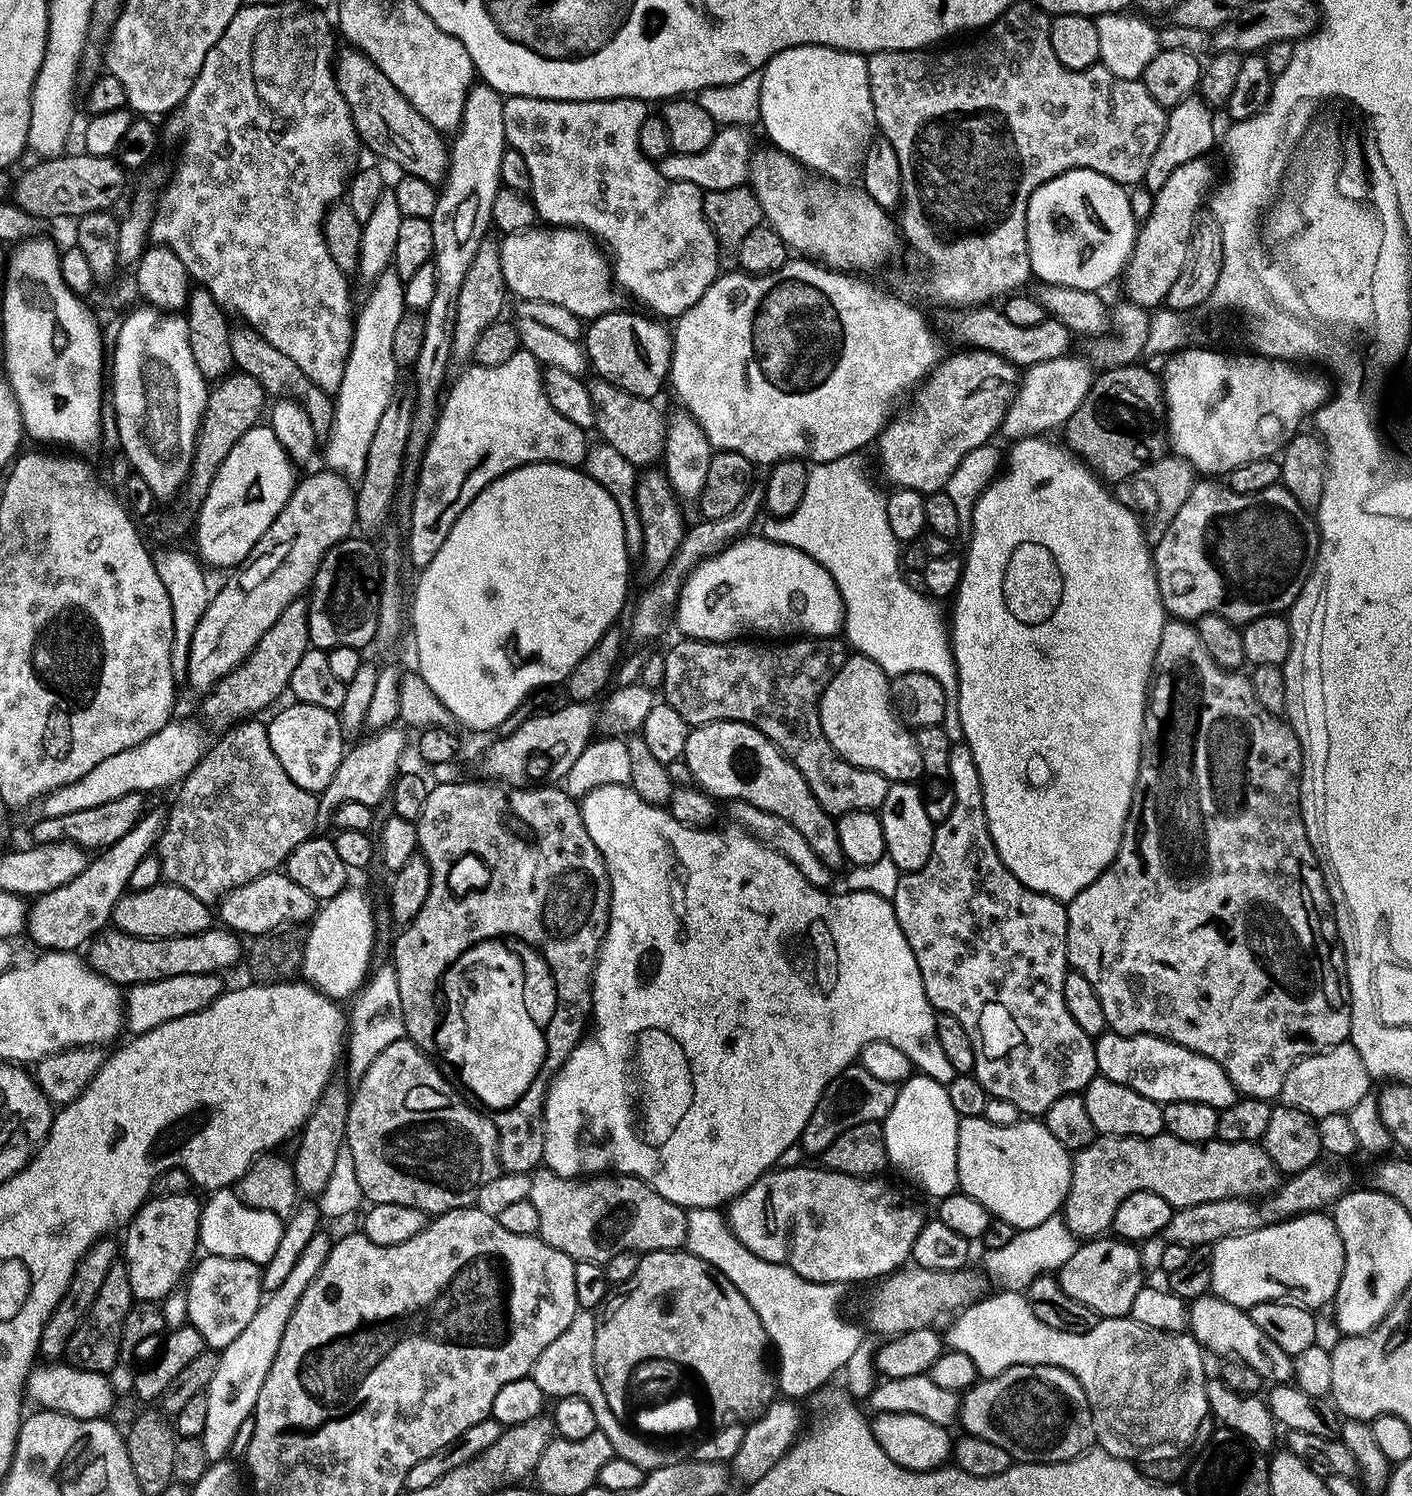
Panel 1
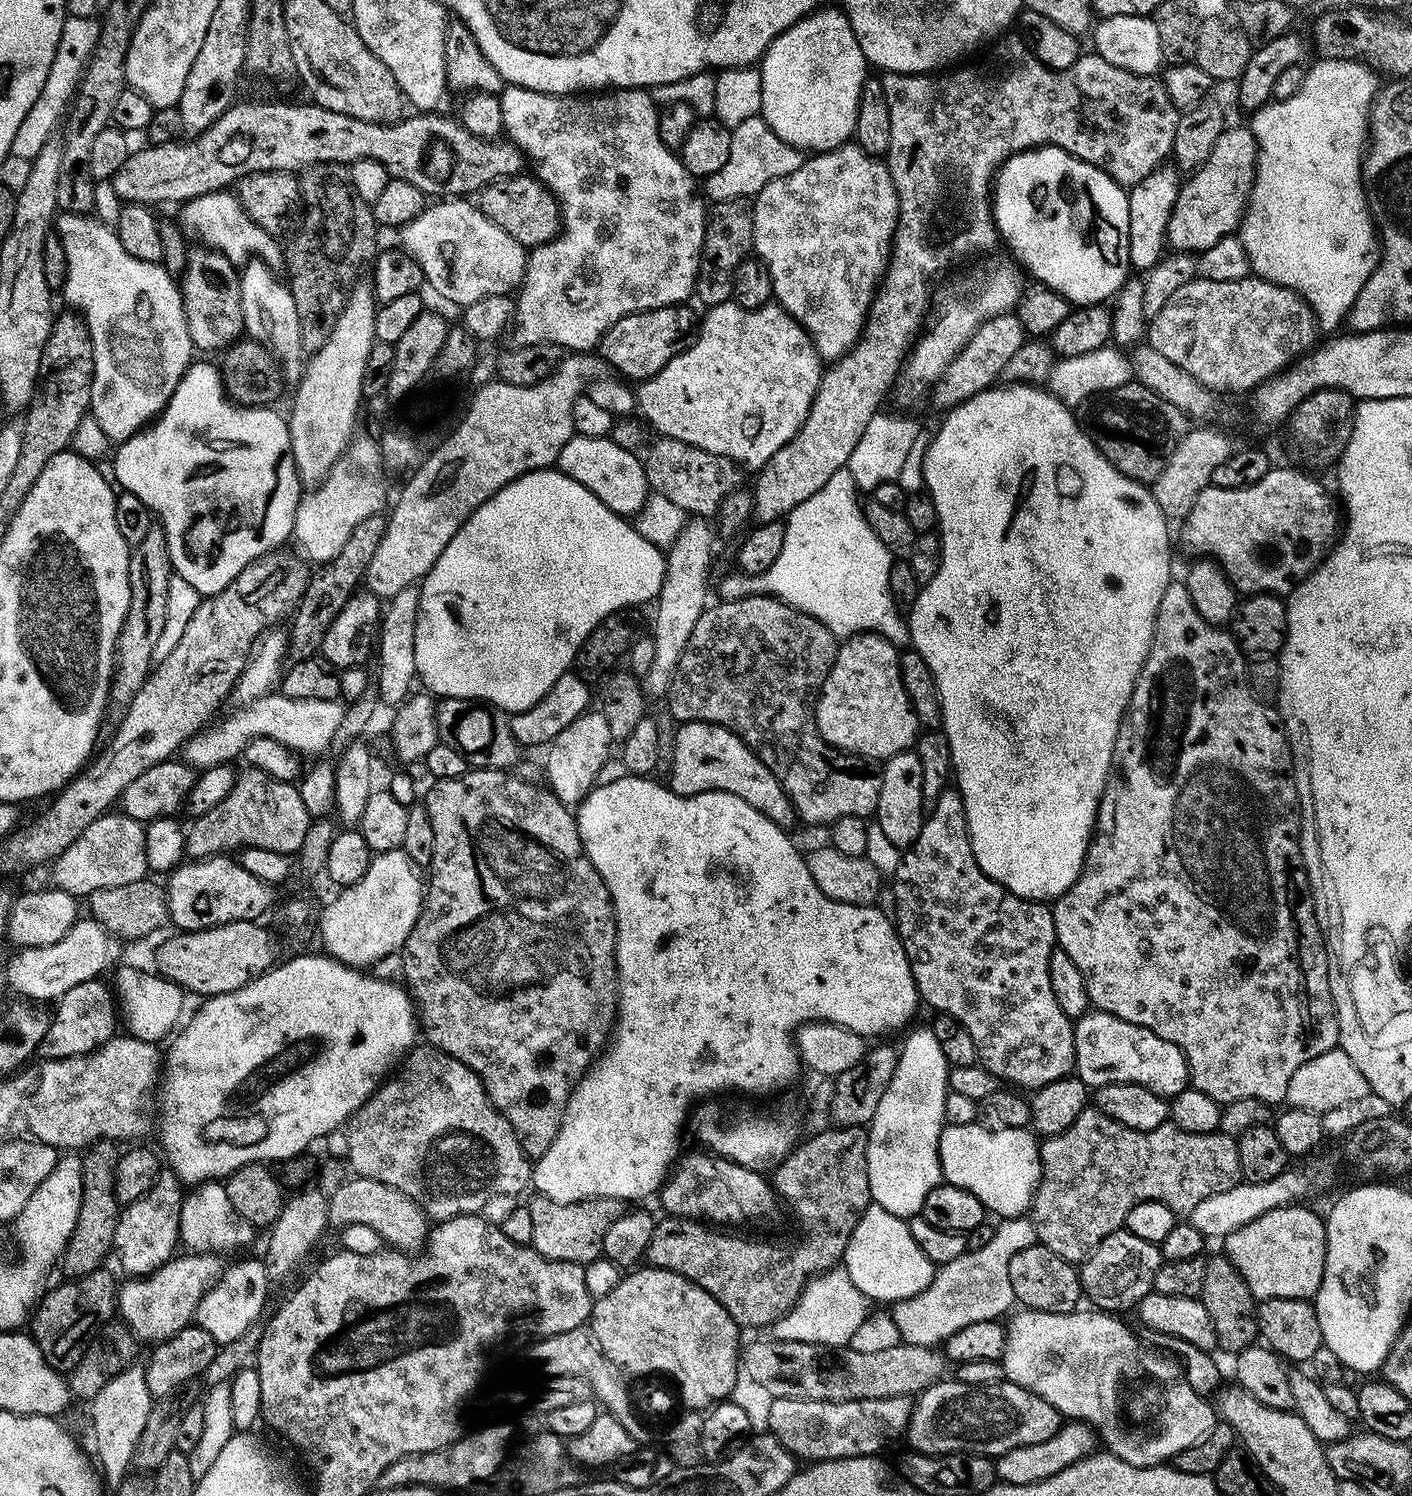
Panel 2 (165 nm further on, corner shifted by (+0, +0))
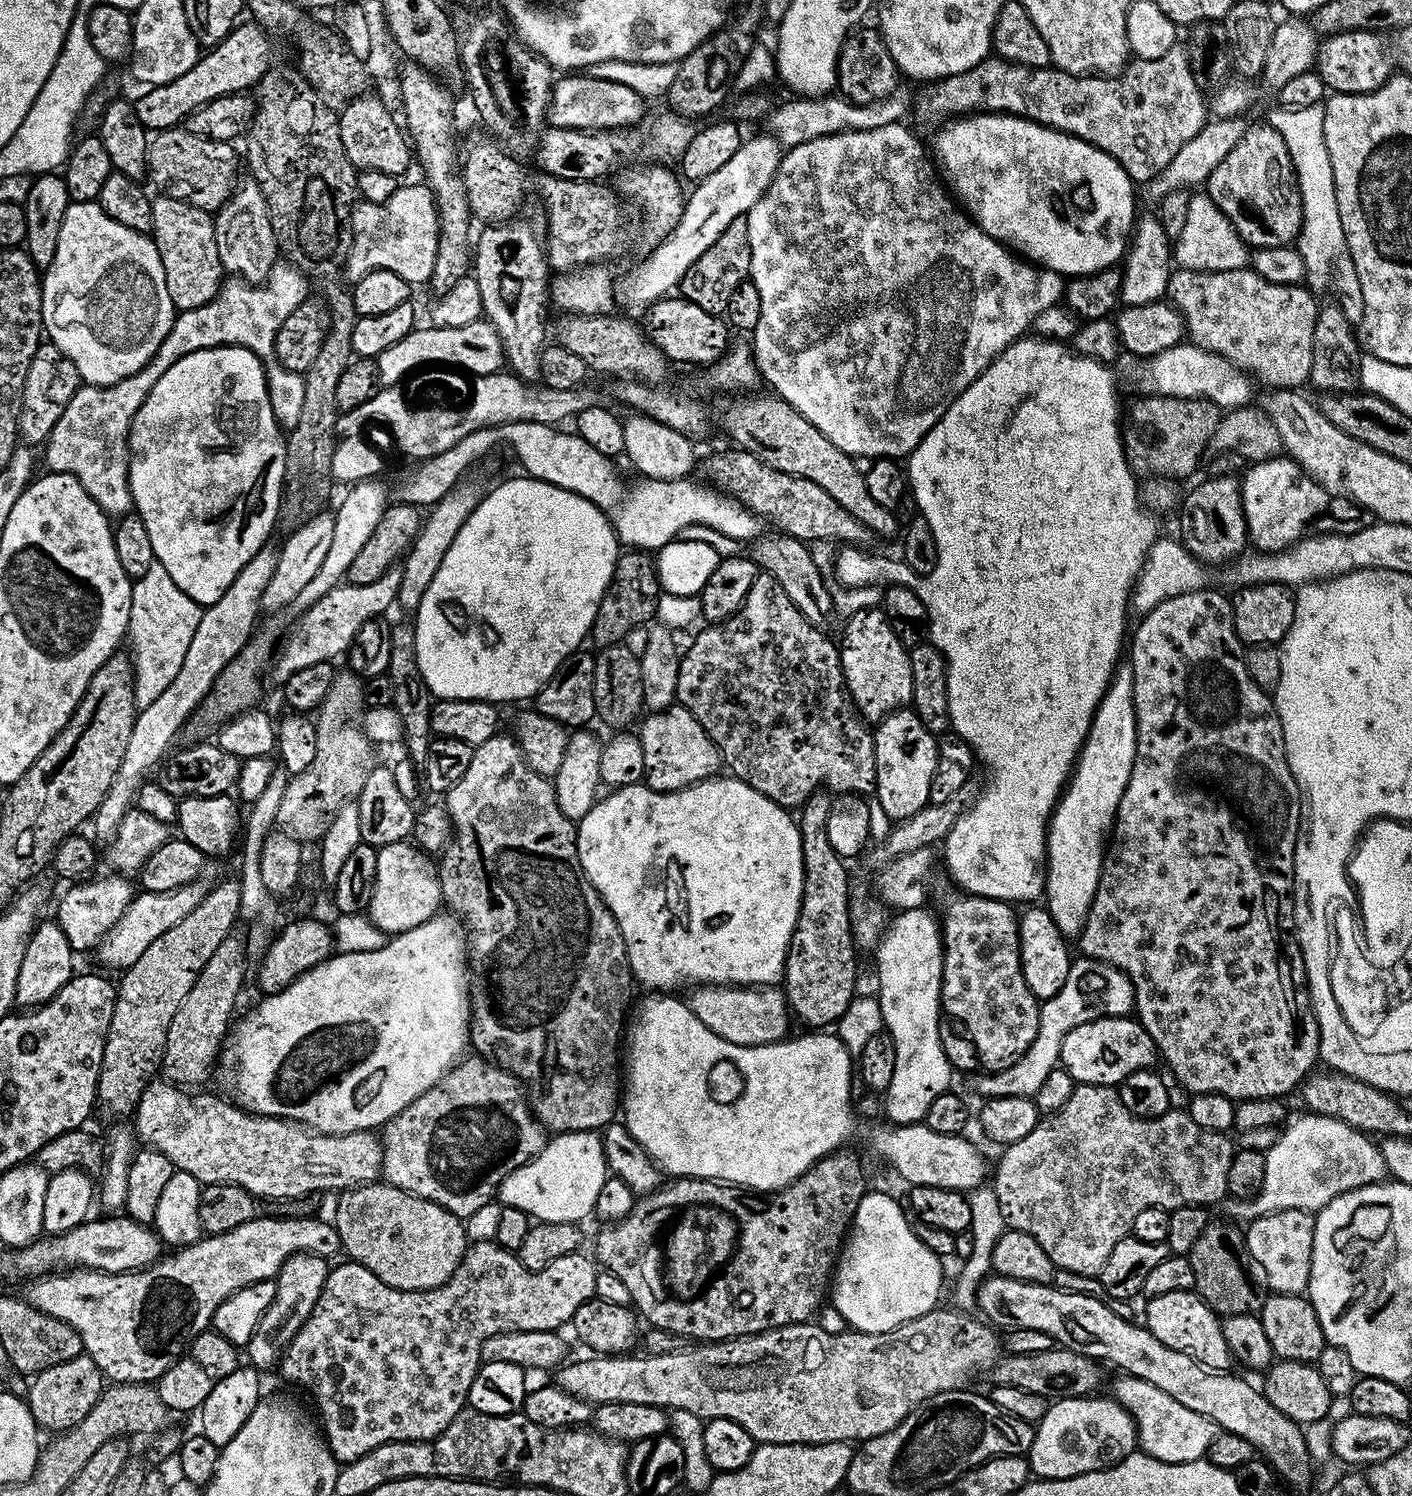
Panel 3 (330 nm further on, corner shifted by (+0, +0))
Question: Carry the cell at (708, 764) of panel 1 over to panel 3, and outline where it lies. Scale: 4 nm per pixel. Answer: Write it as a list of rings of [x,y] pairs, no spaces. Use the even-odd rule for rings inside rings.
[[[671,706],[662,712],[648,712],[639,721],[638,735],[642,742],[642,758],[646,761],[643,783],[655,792],[676,792],[679,788],[710,780],[721,771],[720,751],[690,710]]]

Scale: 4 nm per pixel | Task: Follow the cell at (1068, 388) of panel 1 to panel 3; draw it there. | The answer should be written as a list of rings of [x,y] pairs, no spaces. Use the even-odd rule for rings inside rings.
[[[1181,342],[1170,350],[1162,350],[1145,364],[1148,365],[1145,366],[1144,377],[1140,380],[1145,393],[1191,400],[1203,398],[1214,402],[1221,410],[1242,408],[1251,401],[1248,399],[1252,396],[1253,381],[1248,373],[1235,368],[1226,358],[1215,356],[1191,342]]]

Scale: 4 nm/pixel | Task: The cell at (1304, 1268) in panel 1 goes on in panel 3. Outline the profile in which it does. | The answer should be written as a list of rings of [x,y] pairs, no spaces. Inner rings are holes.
[[[1282,1210],[1255,1217],[1251,1223],[1252,1225],[1246,1228],[1248,1249],[1250,1254],[1254,1254],[1254,1259],[1262,1265],[1262,1270],[1266,1270],[1269,1289],[1273,1293],[1303,1293],[1310,1278],[1315,1215],[1302,1210]]]

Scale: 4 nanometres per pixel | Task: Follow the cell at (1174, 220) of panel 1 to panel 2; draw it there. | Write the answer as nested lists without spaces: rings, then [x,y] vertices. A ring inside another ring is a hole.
[[[1225,127],[1210,158],[1206,158],[1206,162],[1181,183],[1168,223],[1167,243],[1175,251],[1204,253],[1220,239],[1233,235],[1239,229],[1252,198],[1259,154],[1260,147],[1251,127]]]

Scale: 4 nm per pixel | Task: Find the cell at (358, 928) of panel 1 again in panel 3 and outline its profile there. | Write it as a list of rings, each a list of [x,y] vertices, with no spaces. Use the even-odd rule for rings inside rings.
[[[405,840],[379,847],[376,857],[378,874],[366,912],[379,929],[393,936],[413,929],[437,915],[443,903],[439,867],[423,849]]]

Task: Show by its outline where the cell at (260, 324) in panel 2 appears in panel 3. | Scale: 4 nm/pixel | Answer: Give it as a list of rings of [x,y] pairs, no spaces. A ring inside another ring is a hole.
[[[245,180],[245,184],[241,183],[215,213],[218,258],[225,273],[249,284],[263,284],[278,262],[278,245],[262,190],[255,180]]]

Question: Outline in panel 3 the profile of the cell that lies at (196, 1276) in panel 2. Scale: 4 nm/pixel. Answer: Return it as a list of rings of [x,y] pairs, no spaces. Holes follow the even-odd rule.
[[[315,1215],[262,1216],[225,1233],[205,1235],[195,1244],[185,1244],[173,1251],[176,1252],[173,1256],[165,1255],[147,1268],[130,1272],[97,1272],[91,1268],[73,1267],[59,1274],[41,1276],[27,1285],[26,1299],[38,1310],[70,1325],[80,1336],[83,1351],[109,1381],[118,1384],[155,1382],[188,1349],[195,1336],[209,1331],[214,1310],[218,1310],[230,1294],[242,1290],[242,1286],[275,1278],[280,1267],[299,1252],[332,1258],[335,1252],[341,1251],[336,1225],[322,1222]]]

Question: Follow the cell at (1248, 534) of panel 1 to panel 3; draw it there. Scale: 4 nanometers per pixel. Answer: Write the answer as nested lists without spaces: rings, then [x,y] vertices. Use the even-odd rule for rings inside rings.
[[[1291,458],[1253,463],[1239,477],[1239,484],[1248,539],[1253,549],[1263,553],[1283,552],[1313,534],[1354,534],[1374,523],[1371,512],[1347,496],[1333,496],[1327,492]]]

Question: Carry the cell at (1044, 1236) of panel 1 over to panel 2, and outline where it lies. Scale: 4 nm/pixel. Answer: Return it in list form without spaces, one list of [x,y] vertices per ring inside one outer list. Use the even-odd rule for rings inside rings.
[[[1028,1218],[1001,1219],[995,1230],[994,1238],[990,1238],[982,1250],[963,1252],[954,1262],[939,1265],[924,1290],[908,1300],[899,1301],[891,1309],[903,1343],[927,1348],[940,1346],[950,1334],[958,1334],[962,1326],[995,1320],[1003,1317],[1008,1307],[1013,1307],[1016,1295],[1014,1286],[1010,1286],[1010,1258],[1014,1258],[1018,1250],[1026,1250],[1026,1246],[1037,1243],[1036,1231]]]

